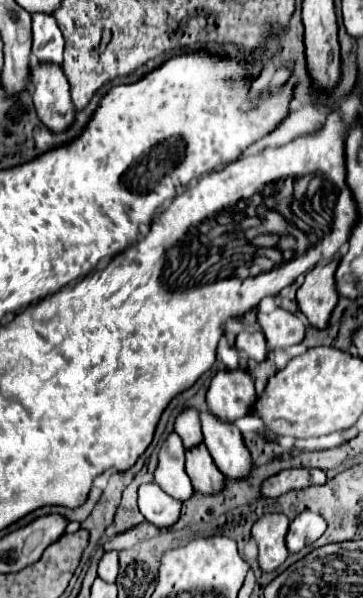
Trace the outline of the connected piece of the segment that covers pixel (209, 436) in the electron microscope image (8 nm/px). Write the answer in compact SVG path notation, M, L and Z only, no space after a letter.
M201 412L201 426L205 446L225 478L245 478L253 472L253 456L235 424L219 422L211 412Z

